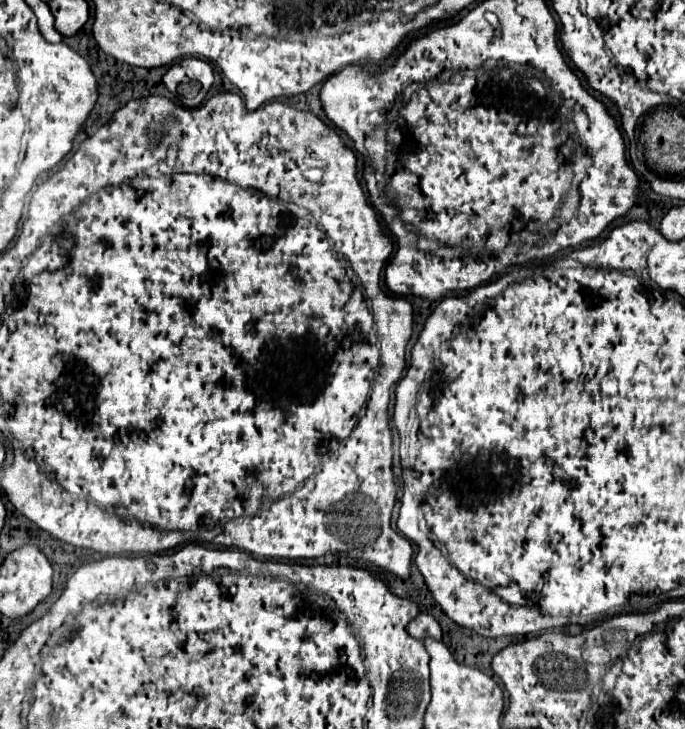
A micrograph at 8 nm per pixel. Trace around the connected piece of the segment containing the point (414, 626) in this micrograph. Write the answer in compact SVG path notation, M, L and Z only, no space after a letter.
M420 613L410 625L408 625L408 633L418 639L418 641L424 641L426 637L432 637L432 639L442 639L442 629L438 625L438 621L430 615L424 615Z

